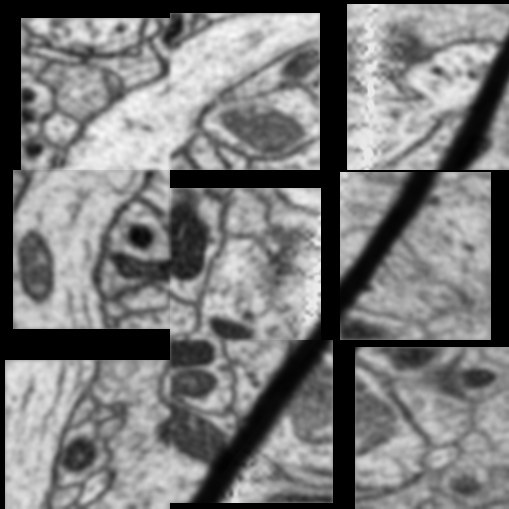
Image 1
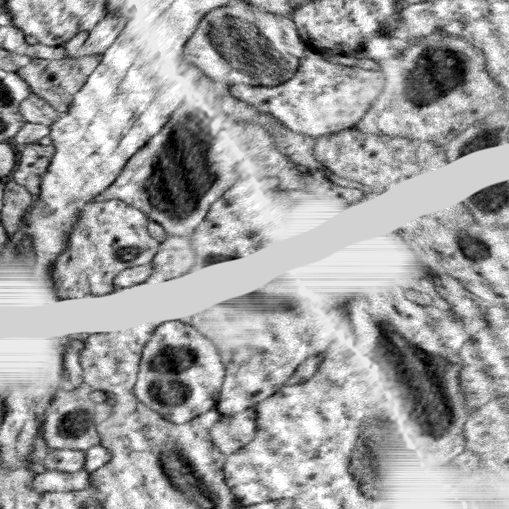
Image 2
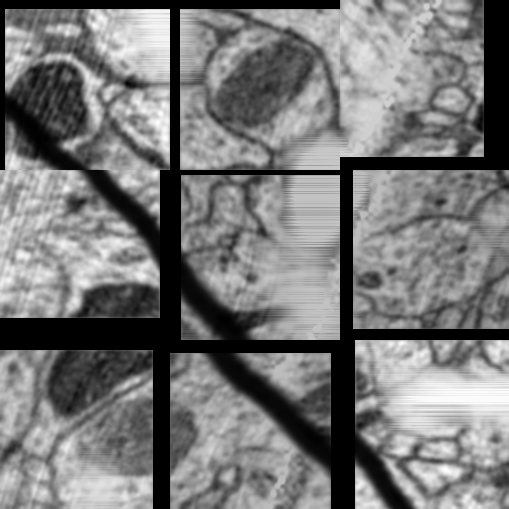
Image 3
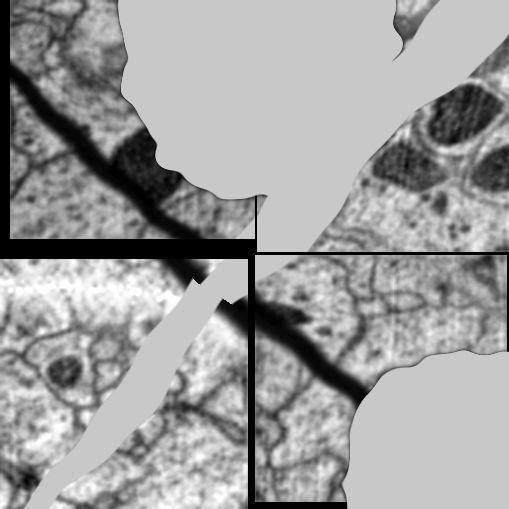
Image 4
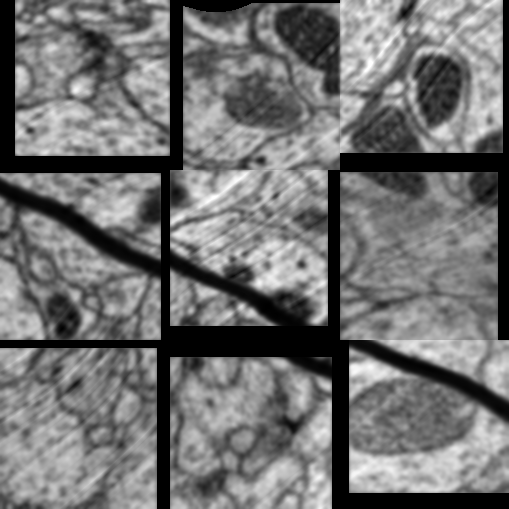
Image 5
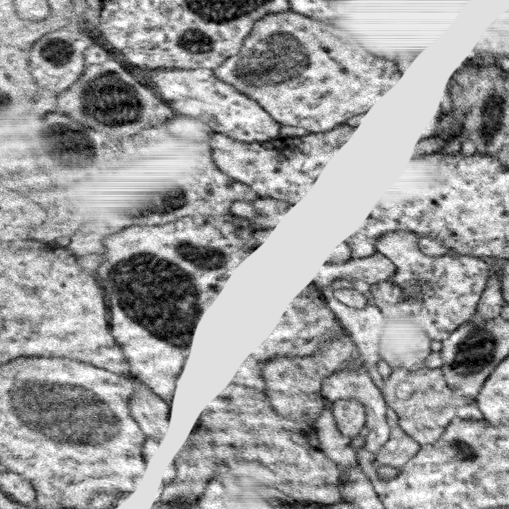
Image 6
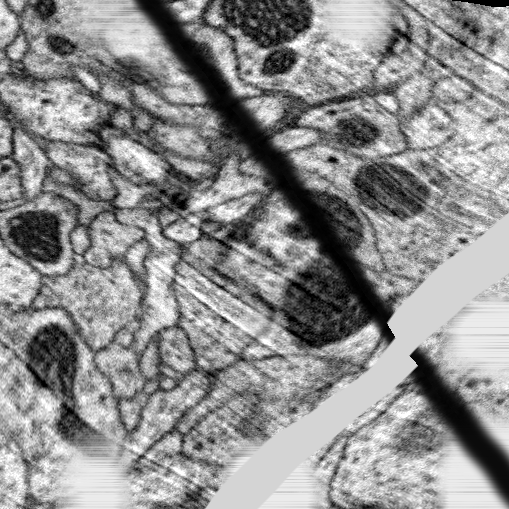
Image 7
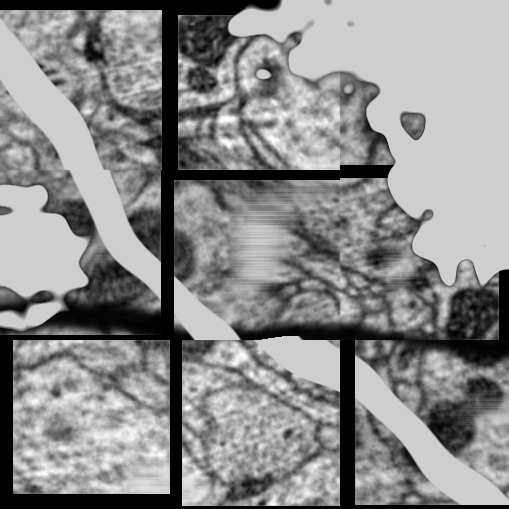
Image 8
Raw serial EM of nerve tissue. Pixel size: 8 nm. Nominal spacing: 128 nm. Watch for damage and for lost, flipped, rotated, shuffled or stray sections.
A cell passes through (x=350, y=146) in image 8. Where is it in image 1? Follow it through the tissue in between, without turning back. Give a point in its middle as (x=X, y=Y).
(x=279, y=123)

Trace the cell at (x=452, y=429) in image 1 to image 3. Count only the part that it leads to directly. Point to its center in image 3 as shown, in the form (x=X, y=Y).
(x=128, y=292)

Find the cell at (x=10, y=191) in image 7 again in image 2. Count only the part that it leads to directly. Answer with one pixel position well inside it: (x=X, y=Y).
(x=16, y=200)

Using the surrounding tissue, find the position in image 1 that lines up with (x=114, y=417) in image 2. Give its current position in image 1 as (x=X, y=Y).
(x=131, y=431)

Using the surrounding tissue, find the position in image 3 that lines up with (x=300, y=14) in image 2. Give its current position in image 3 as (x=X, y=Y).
(x=200, y=41)

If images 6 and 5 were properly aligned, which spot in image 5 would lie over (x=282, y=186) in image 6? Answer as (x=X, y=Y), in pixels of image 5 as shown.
(x=199, y=206)

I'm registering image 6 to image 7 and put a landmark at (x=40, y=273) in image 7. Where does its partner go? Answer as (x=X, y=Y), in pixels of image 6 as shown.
(x=470, y=384)

